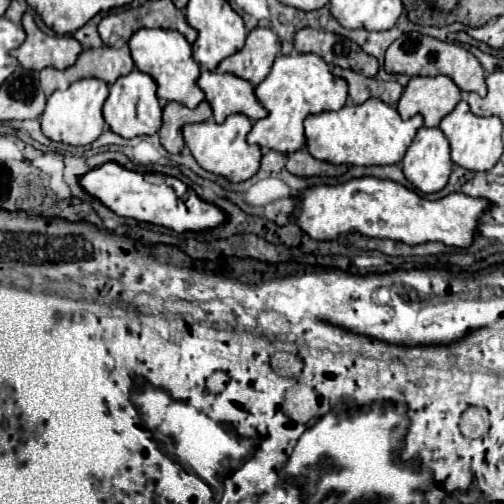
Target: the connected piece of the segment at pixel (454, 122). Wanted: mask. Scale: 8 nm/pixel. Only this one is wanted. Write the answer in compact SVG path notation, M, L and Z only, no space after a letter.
M459 101L457 107L443 117L439 129L445 133L451 145L451 159L455 165L465 167L469 171L489 171L501 157L503 153L503 141L501 141L501 131L503 123L499 117L479 117L471 113L467 101Z

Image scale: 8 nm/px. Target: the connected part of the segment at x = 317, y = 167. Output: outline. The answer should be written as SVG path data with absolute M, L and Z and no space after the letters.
M299 149L287 155L287 171L297 177L313 177L313 175L315 177L341 177L347 171L347 167L319 161L307 149Z

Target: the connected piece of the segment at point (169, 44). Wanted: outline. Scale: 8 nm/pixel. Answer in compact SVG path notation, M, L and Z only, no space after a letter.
M139 29L131 41L131 57L139 71L151 75L157 83L157 97L163 101L177 101L185 107L197 107L201 101L205 101L203 89L197 85L197 79L201 75L201 67L195 63L191 55L191 45L179 31L169 29Z

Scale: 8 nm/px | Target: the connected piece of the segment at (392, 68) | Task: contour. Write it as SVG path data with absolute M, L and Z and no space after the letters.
M401 35L399 39L395 39L391 43L391 47L387 49L387 55L385 55L385 71L387 73L393 73L393 75L399 75L399 73L405 73L405 75L429 75L429 77L435 77L435 75L447 75L449 79L453 79L457 83L457 87L461 91L475 91L479 93L481 97L487 95L487 85L485 85L485 69L481 67L481 63L475 59L475 55L471 55L467 49L455 45L455 43L445 43L445 41L439 41L439 39L433 39L429 35Z

